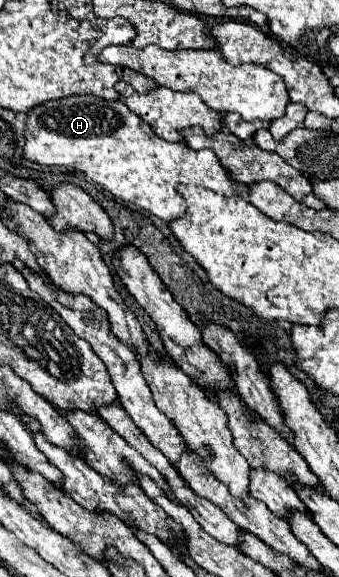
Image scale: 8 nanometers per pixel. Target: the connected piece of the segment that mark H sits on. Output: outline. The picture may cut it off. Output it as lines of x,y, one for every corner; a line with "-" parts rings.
66,97
62,101
48,101
46,105
38,105
38,109
32,109
28,115
24,157
40,165
64,165
82,171
92,181
110,191
114,197
140,205
162,221
174,221
186,215
188,201
178,193
178,186
206,188
221,197
247,197
250,191
248,185
232,179
232,175
226,167
222,167
214,151
194,151
186,143
168,143
154,133
152,125
148,125
142,117
122,105
122,101
106,101
100,97

